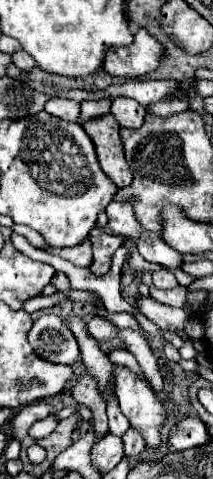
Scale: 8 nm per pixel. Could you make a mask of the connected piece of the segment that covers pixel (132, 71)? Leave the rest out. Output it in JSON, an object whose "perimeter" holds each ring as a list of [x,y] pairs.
{"perimeter":[[[141,28],[133,36],[131,46],[119,46],[113,48],[113,52],[107,52],[103,58],[103,70],[111,76],[137,78],[153,72],[159,66],[161,56],[163,46]]]}

